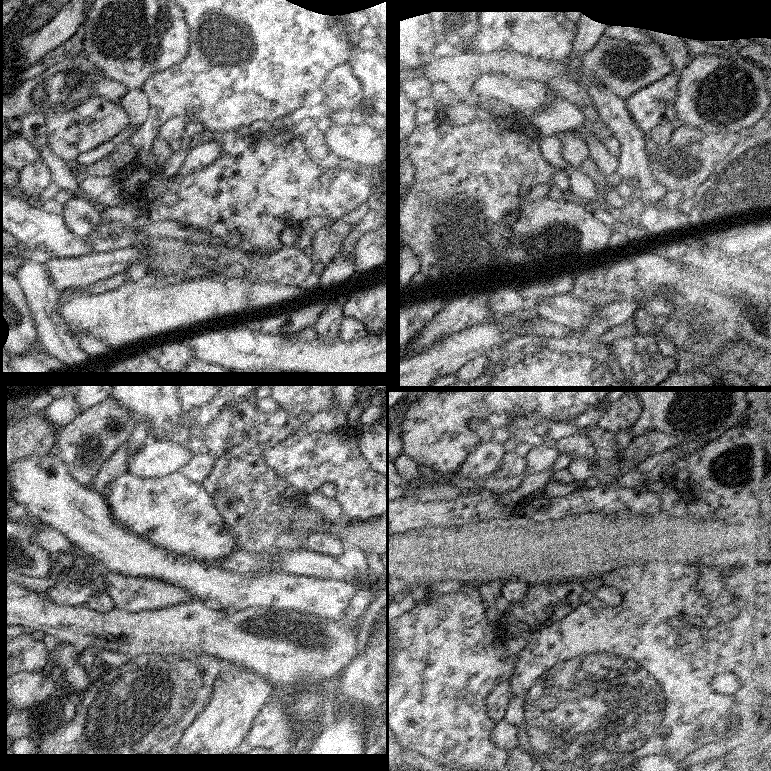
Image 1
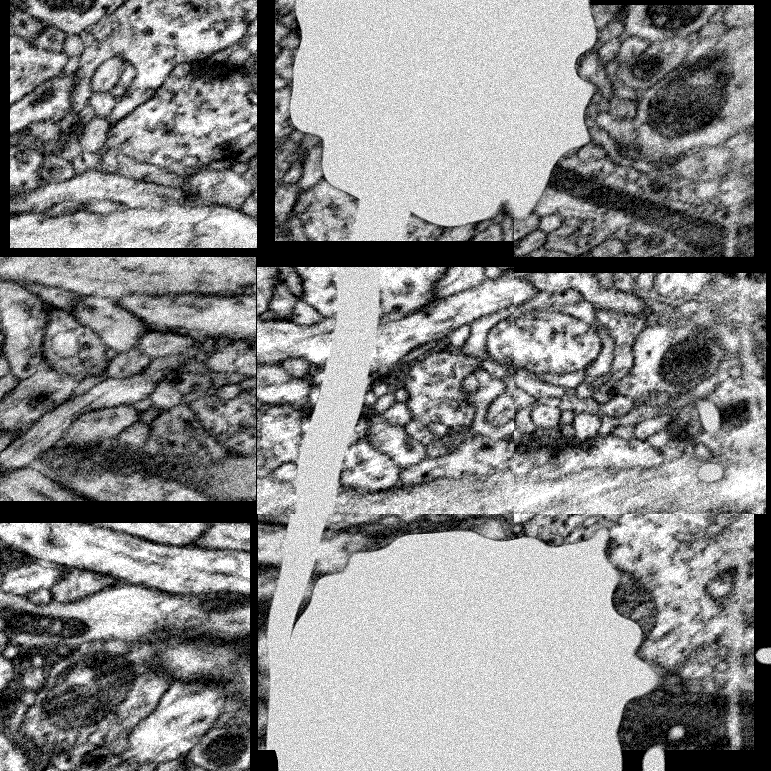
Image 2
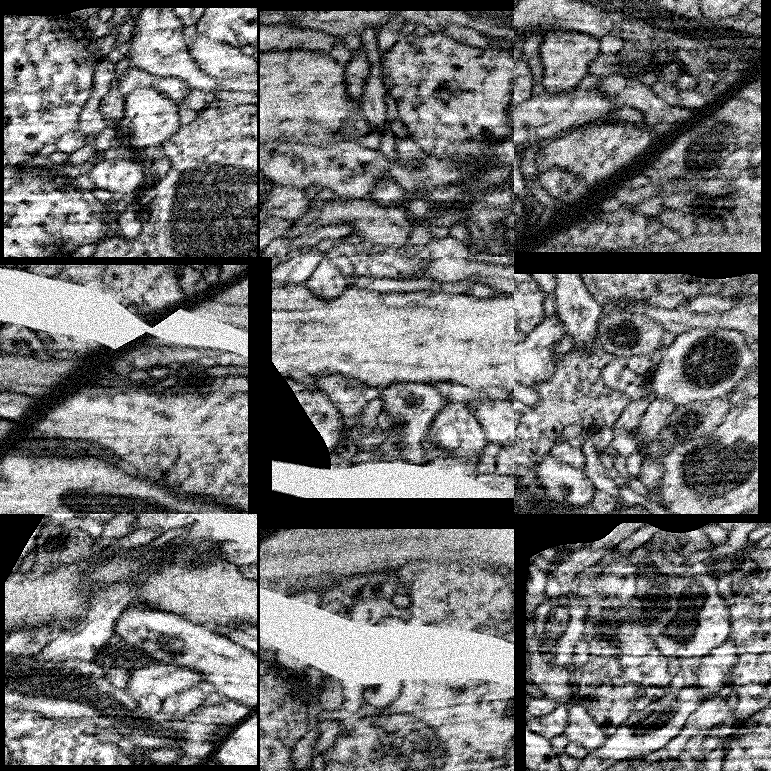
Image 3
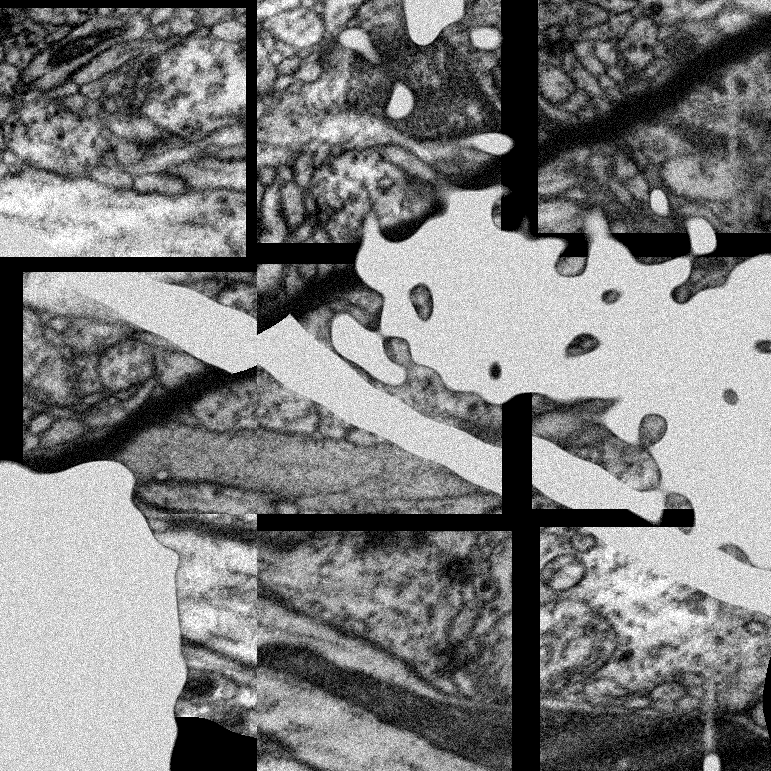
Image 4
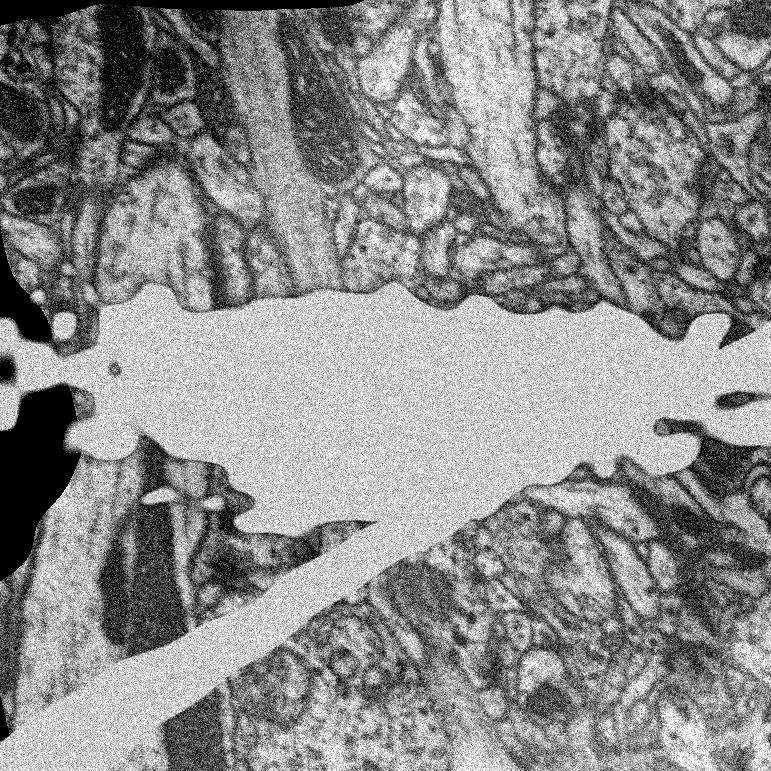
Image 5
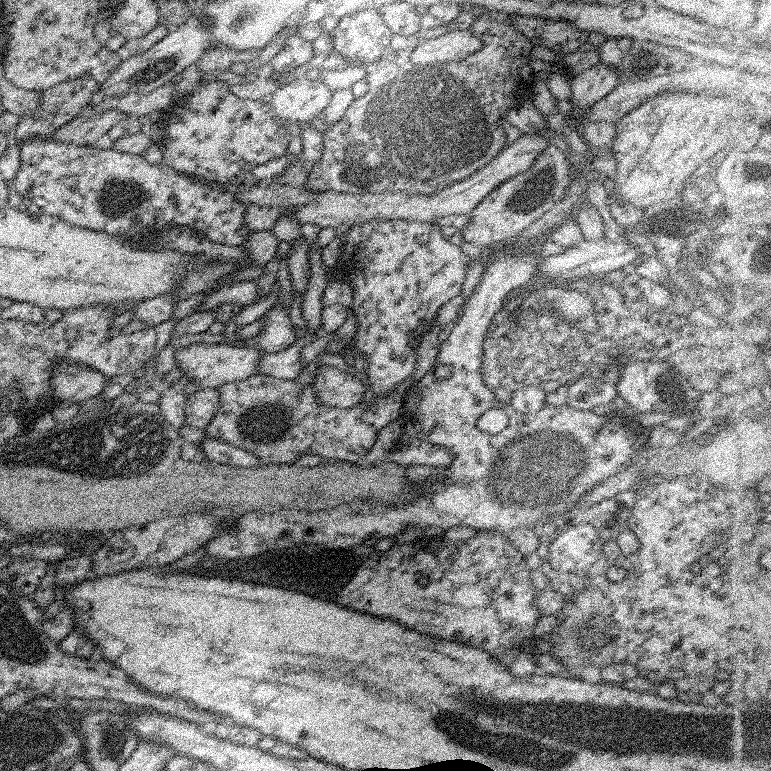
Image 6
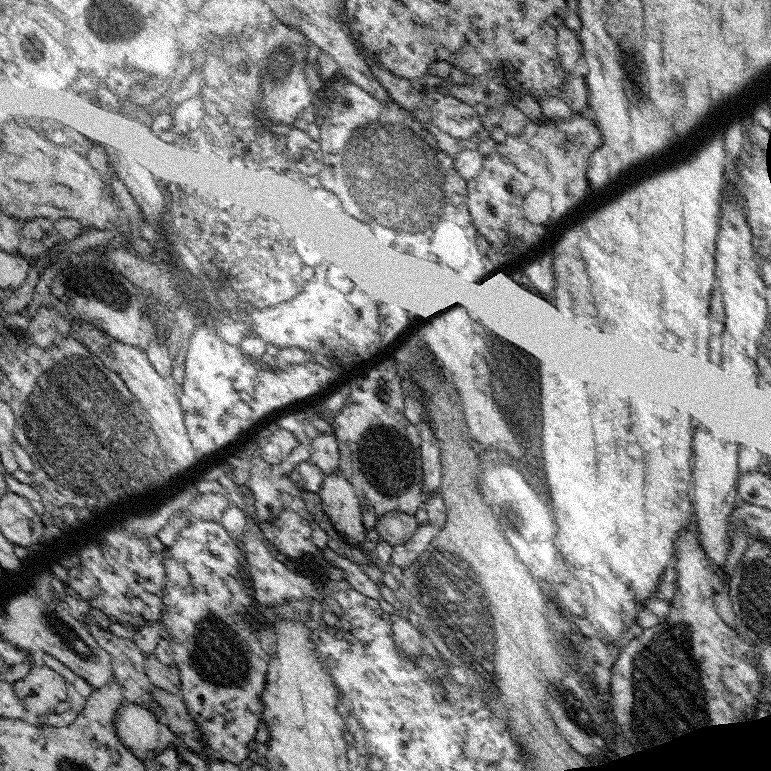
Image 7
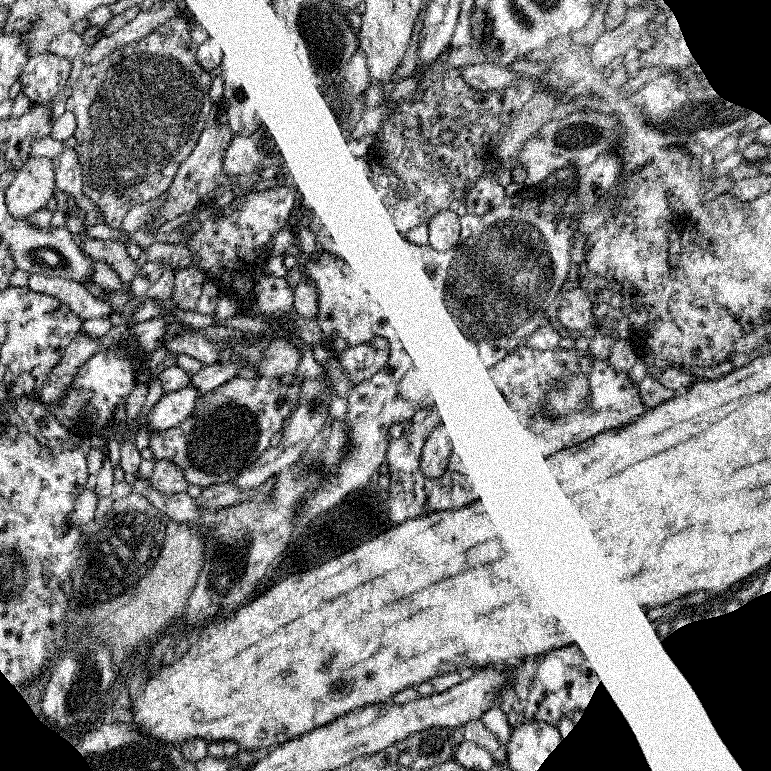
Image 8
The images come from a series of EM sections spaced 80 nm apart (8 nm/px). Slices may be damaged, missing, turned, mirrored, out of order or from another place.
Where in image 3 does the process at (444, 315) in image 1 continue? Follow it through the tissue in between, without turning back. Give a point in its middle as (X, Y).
(514, 86)

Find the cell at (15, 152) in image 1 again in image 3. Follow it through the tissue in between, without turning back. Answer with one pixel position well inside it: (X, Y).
(581, 729)

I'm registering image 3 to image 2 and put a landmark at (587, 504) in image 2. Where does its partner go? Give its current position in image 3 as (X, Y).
(354, 551)

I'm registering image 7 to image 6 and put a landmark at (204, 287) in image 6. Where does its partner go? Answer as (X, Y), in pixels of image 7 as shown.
(280, 559)

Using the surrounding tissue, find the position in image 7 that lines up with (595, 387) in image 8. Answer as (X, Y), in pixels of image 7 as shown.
(539, 140)

